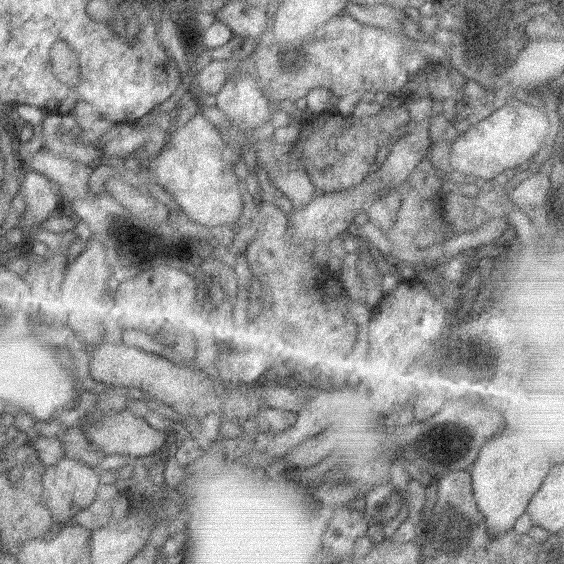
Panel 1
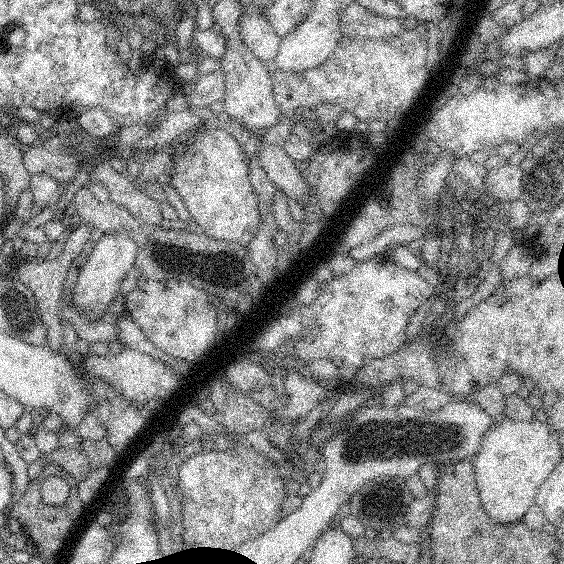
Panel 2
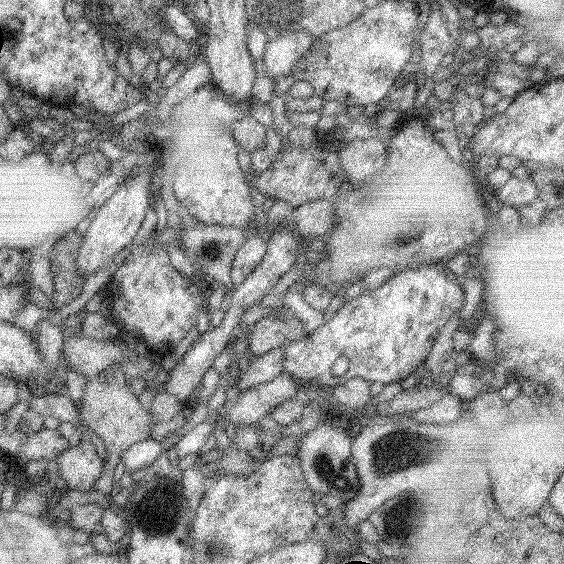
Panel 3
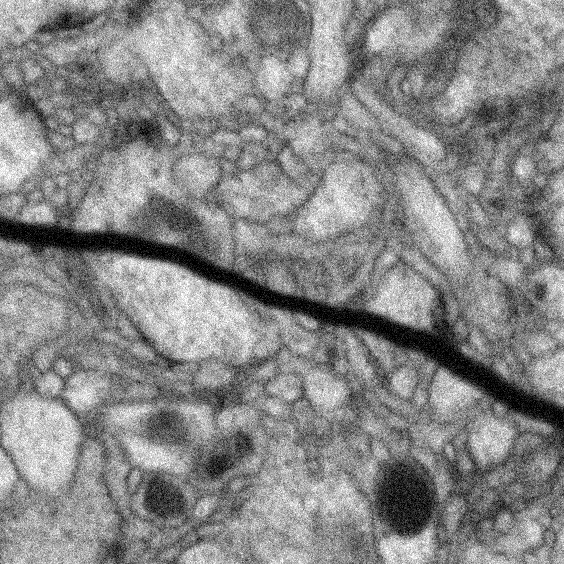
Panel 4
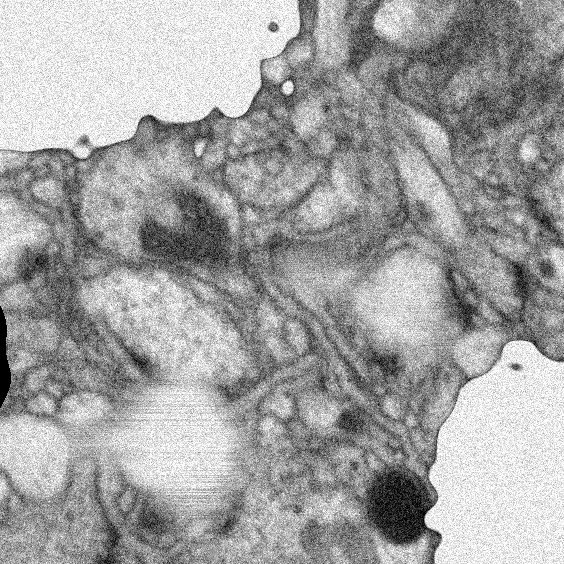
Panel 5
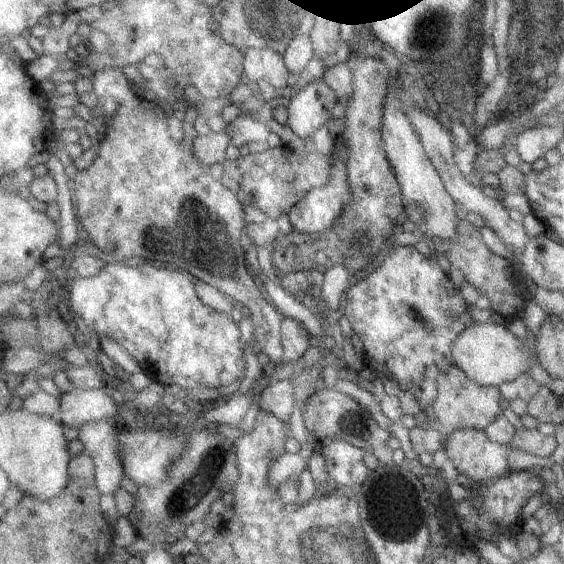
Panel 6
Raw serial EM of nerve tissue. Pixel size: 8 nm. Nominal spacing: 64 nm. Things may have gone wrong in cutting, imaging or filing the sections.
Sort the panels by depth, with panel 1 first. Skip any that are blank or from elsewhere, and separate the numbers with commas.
1, 2, 3, 4, 5, 6

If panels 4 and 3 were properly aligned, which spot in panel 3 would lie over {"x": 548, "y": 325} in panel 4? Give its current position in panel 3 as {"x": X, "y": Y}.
{"x": 6, "y": 300}

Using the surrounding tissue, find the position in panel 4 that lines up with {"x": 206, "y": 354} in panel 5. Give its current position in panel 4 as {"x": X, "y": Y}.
{"x": 213, "y": 334}

